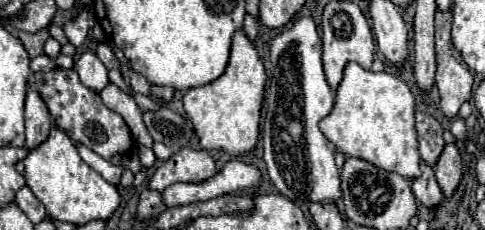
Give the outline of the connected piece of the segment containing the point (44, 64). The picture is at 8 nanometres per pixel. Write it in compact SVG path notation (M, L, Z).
M40 54L38 58L34 58L34 60L30 62L30 68L32 68L32 72L48 72L48 70L54 70L56 64L54 64L54 60L48 58L46 54Z

